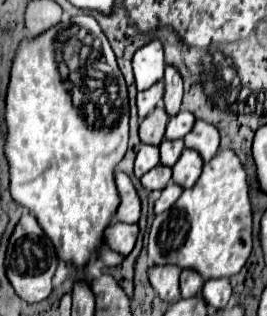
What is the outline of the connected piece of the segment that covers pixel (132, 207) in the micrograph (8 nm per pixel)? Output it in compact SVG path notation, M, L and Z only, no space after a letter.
M115 171L115 185L117 185L117 193L119 193L119 207L115 211L115 217L113 221L121 221L121 223L137 223L139 219L139 211L141 211L141 203L139 203L139 197L137 197L137 191L131 183L131 179L121 173L121 171Z

